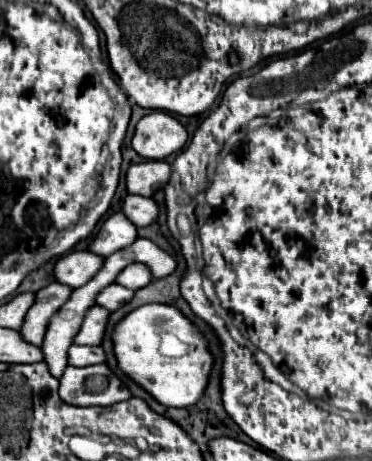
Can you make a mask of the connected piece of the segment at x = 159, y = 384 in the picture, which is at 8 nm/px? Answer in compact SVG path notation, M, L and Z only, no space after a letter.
M145 304L119 320L111 332L117 368L163 406L195 404L209 380L213 358L199 330L173 306Z

